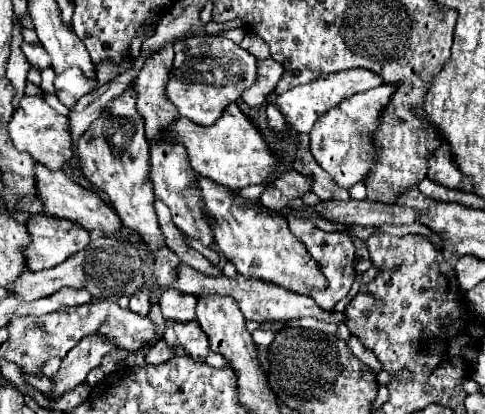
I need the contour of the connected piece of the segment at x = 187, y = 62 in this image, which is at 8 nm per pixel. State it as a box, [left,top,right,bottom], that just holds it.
[166,36,256,126]

